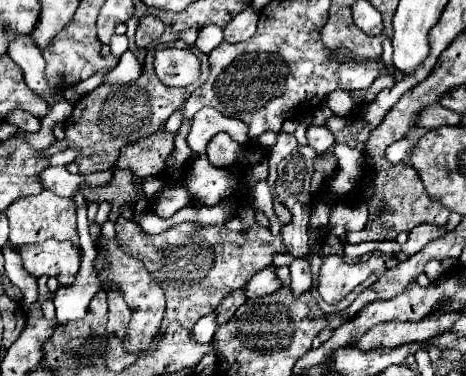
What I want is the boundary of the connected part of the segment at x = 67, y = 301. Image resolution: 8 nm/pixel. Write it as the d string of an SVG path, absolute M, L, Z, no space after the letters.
M83 184L80 185L80 189L76 192L74 202L76 204L76 215L77 215L77 231L78 236L80 236L80 248L82 248L82 270L80 270L80 276L76 276L76 282L72 286L60 286L56 290L56 298L54 298L54 306L56 306L56 322L68 322L68 320L78 320L86 314L88 310L88 304L92 300L92 296L100 290L100 282L96 278L96 270L92 268L92 260L96 258L96 246L94 246L94 240L90 238L90 226L88 226L87 217L87 201L83 194L81 193L81 188Z

